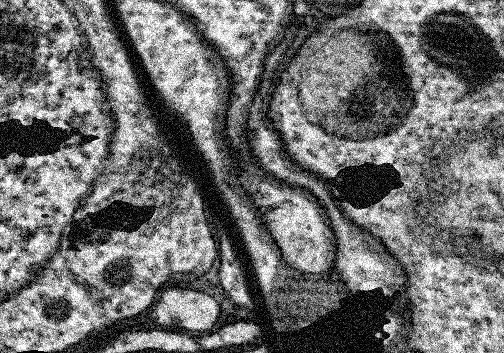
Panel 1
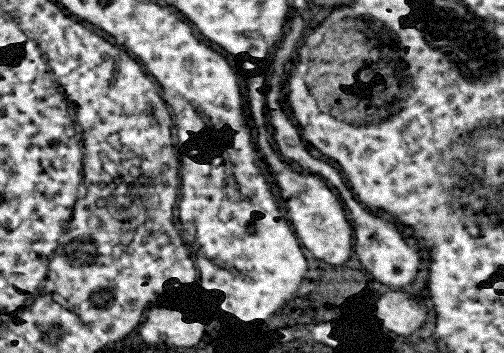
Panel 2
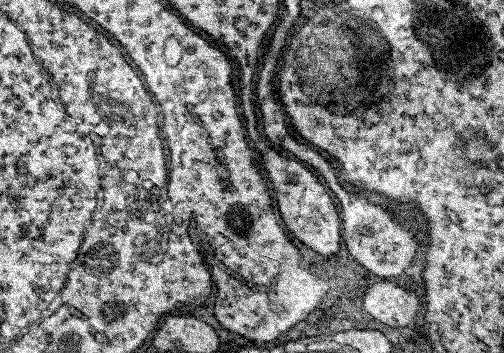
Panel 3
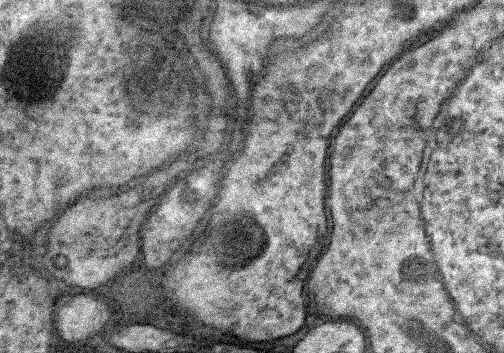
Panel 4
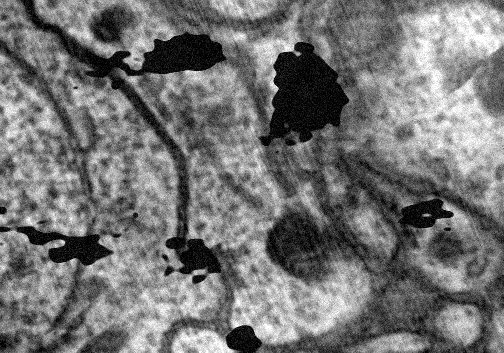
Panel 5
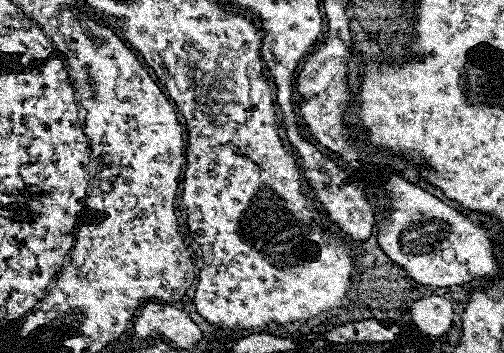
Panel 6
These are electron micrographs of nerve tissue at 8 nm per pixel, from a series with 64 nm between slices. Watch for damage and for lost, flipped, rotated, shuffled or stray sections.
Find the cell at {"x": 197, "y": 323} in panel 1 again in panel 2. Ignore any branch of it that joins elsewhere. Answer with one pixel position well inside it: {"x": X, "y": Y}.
{"x": 177, "y": 328}

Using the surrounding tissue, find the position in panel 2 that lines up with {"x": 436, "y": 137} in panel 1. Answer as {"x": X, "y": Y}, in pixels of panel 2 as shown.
{"x": 437, "y": 121}

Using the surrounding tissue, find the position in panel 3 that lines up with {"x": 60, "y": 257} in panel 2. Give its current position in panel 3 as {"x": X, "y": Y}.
{"x": 76, "y": 267}

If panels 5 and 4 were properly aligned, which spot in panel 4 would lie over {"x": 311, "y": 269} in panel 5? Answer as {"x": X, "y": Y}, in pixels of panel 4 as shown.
{"x": 224, "y": 263}

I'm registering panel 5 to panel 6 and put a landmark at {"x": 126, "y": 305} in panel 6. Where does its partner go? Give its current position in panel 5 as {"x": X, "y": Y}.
{"x": 160, "y": 328}

